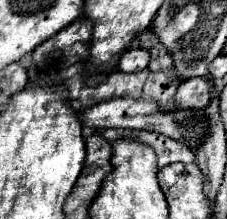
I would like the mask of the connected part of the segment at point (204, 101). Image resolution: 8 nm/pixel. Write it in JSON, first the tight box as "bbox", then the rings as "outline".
{"bbox":[175,78,211,108],"outline":[[[191,78],[179,84],[179,92],[175,96],[177,108],[205,108],[211,102],[209,82],[205,78]]]}

